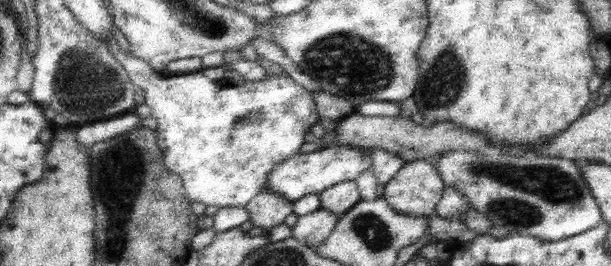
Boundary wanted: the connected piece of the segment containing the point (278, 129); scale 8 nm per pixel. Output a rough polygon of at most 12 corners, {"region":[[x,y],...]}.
{"region":[[283,71],[241,87],[158,72],[164,166],[192,203],[243,207],[319,117]]}

